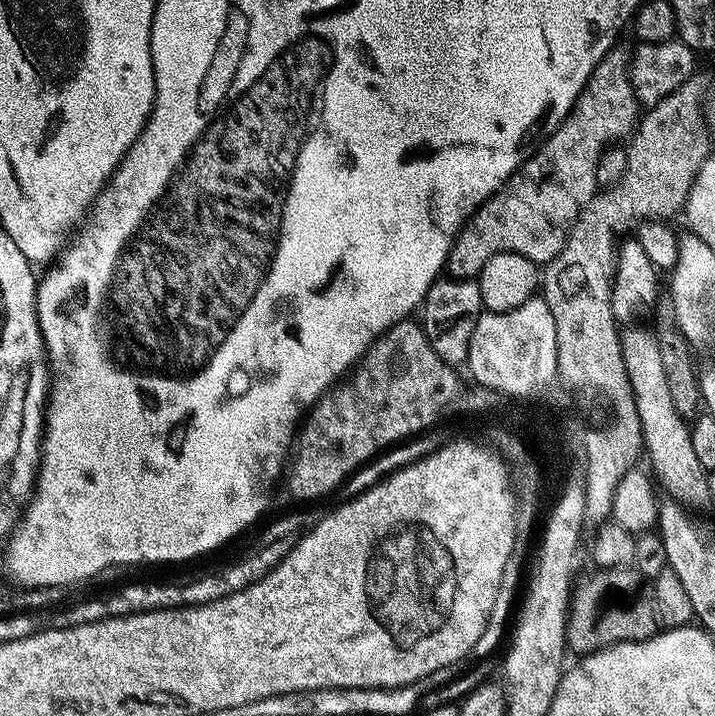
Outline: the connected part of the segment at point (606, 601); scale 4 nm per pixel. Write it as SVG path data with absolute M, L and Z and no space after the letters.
M621 566L593 570L584 581L575 585L571 593L571 607L568 610L567 647L583 658L591 652L599 652L610 644L625 640L649 640L658 632L658 613L656 599L652 596L651 587L646 586L645 578L635 566Z

